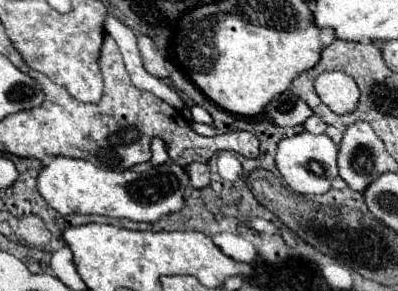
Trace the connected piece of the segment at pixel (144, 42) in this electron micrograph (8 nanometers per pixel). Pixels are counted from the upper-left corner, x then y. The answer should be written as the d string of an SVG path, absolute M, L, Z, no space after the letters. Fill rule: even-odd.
M140 35L138 37L138 49L140 49L140 55L142 55L142 61L144 61L144 69L154 75L154 77L168 77L168 71L166 71L166 65L164 65L164 57L162 53L156 49L154 41L146 35Z

